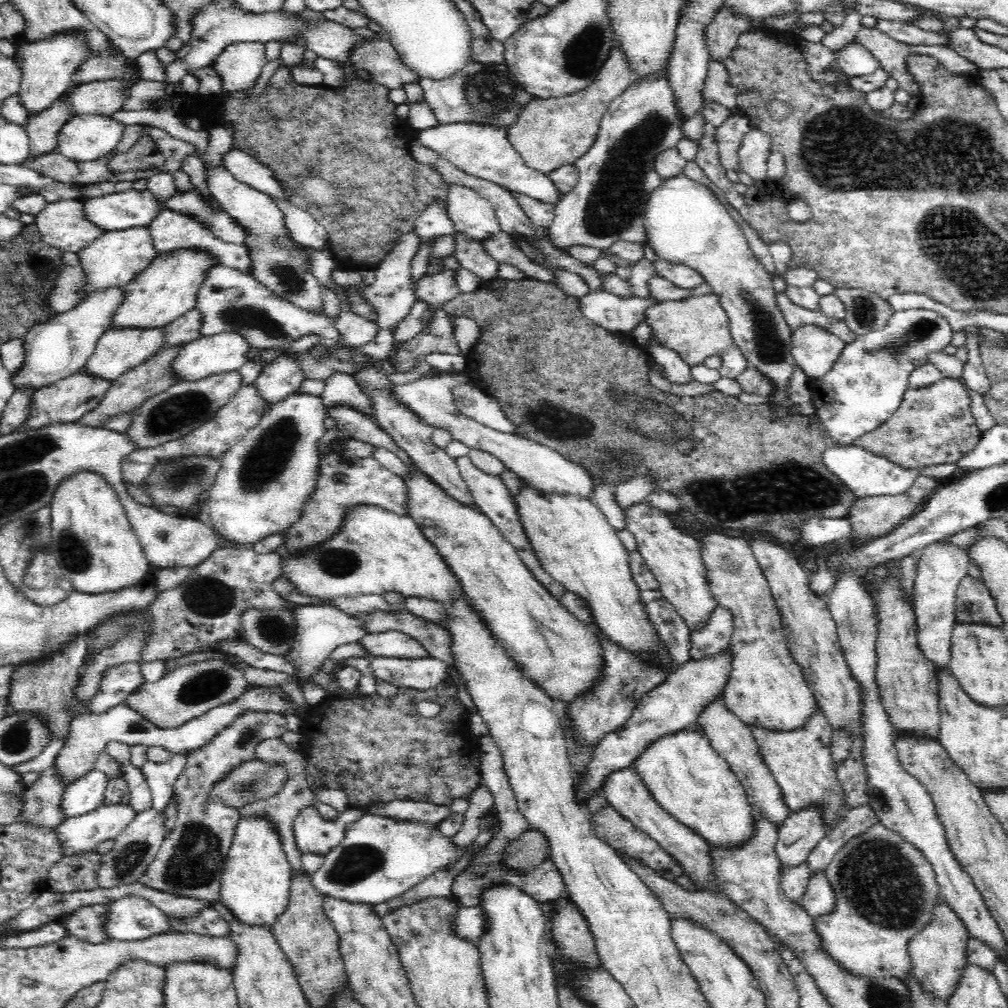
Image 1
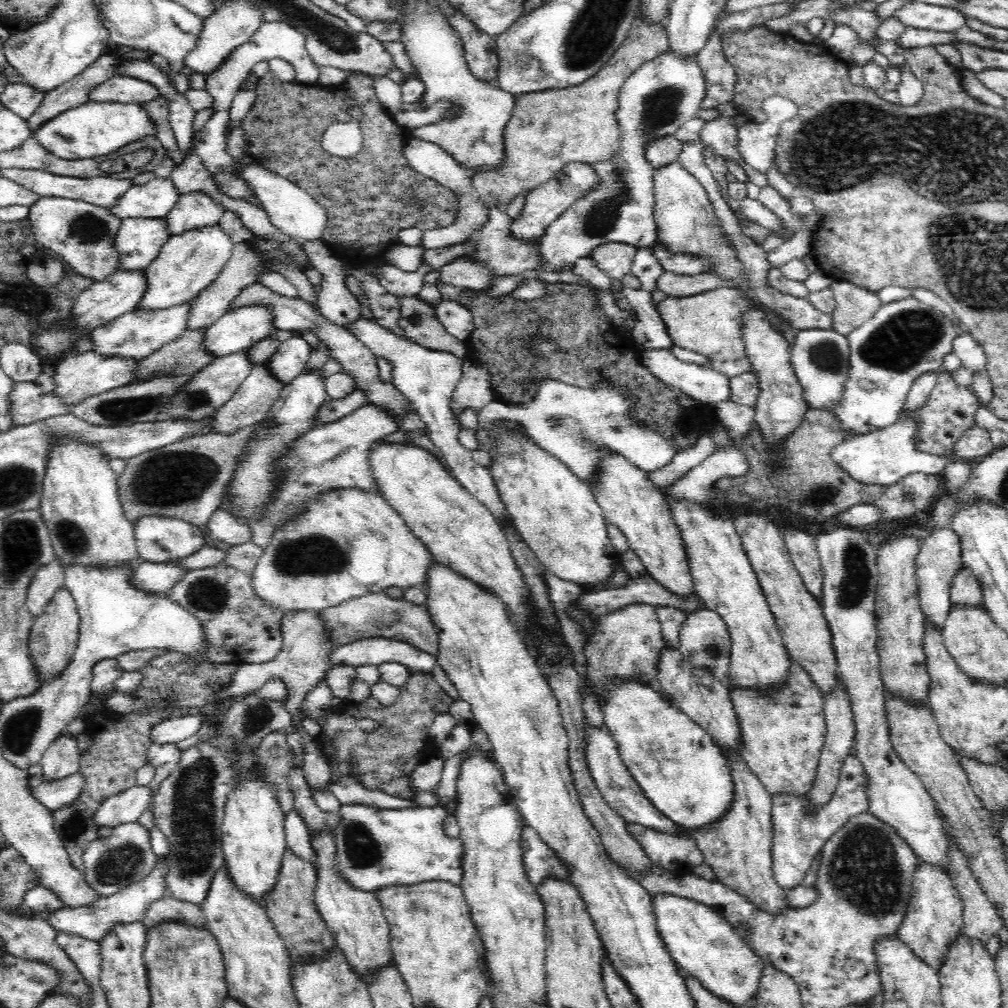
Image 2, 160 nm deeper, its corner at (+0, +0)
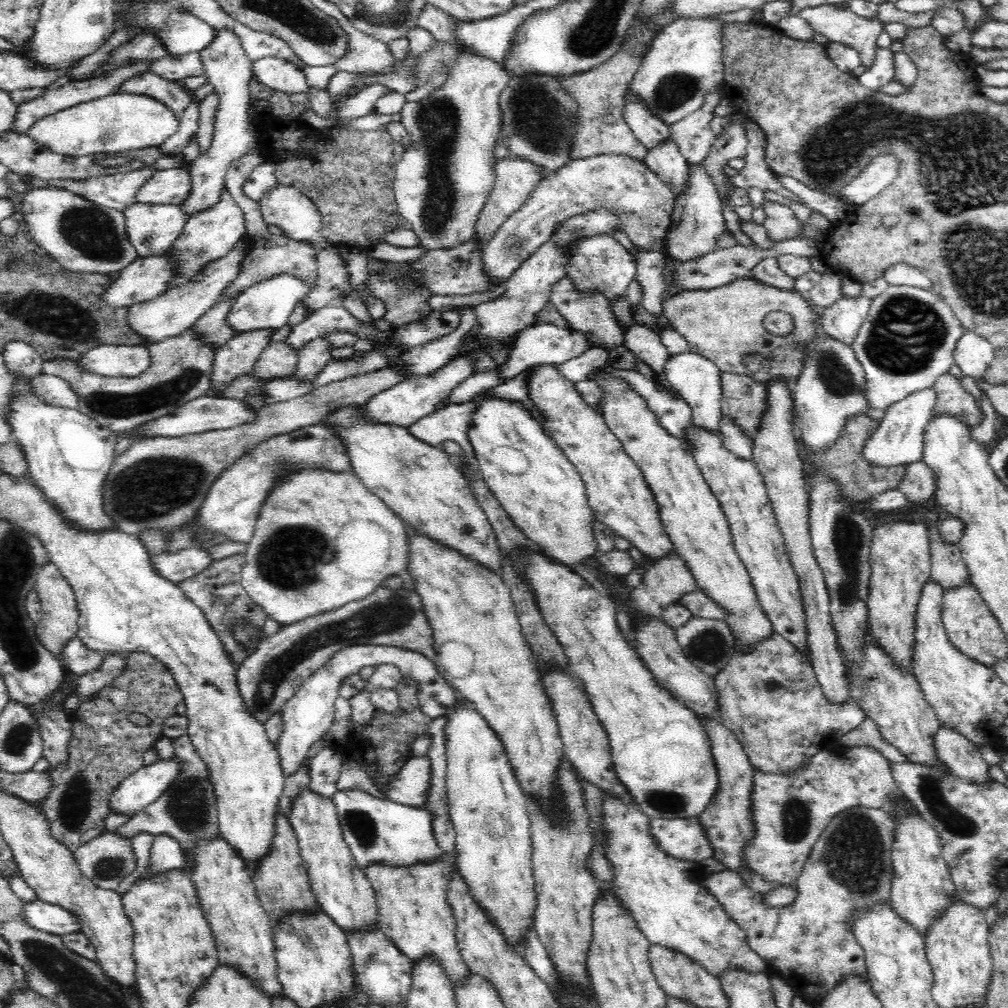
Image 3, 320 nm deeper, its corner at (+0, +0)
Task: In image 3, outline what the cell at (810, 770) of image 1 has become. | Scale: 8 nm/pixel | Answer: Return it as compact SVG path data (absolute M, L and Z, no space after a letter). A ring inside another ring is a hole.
M775 634L774 637L770 637L769 640L754 646L750 653L738 653L738 649L736 649L729 666L724 668L722 672L718 672L715 676L715 686L715 690L719 695L718 703L720 703L720 712L718 713L720 713L720 723L726 728L729 728L730 732L740 741L742 749L746 752L746 755L749 757L750 763L755 767L755 770L759 770L759 772L766 774L786 774L804 769L806 764L816 756L816 754L822 753L829 747L835 746L842 736L846 736L850 730L854 730L856 726L860 726L860 724L864 722L864 718L866 718L866 713L861 707L854 706L853 703L848 702L848 704L842 706L832 706L828 704L822 688L819 686L810 658L802 655L802 653L798 652L790 642L787 642L785 638L782 638L782 636L778 634Z

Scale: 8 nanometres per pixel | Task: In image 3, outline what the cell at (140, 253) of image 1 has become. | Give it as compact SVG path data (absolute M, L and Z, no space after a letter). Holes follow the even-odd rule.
M135 203L123 214L126 236L138 258L165 256L188 220L175 205Z

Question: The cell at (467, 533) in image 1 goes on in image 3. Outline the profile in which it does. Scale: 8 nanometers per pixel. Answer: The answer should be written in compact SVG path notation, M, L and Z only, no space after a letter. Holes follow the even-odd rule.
M359 408L336 410L326 422L338 425L338 435L344 439L354 465L354 472L375 495L378 495L400 518L403 518L410 529L414 529L423 537L437 542L446 549L455 550L468 560L500 574L504 566L503 556L498 546L496 531L484 508L473 493L468 480L449 460L440 447L422 442L401 426L386 426L368 423Z

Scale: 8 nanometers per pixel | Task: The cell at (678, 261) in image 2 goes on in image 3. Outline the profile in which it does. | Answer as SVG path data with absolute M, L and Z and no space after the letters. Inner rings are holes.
M704 164L700 167L690 168L690 187L686 188L683 196L676 200L670 224L663 238L665 254L674 263L704 258L714 250L718 250L718 240L729 234L723 214L724 206L720 203L716 187L710 183L710 179L704 171Z

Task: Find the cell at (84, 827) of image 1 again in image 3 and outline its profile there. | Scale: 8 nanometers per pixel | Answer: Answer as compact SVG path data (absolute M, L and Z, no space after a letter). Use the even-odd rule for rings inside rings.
M178 758L174 761L158 760L143 766L125 781L122 781L110 795L108 806L112 814L122 814L128 818L150 806L166 790L171 780L178 774Z

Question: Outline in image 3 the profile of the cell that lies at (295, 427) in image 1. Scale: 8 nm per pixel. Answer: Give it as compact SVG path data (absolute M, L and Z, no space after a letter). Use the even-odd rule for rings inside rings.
M327 335L304 344L304 348L297 353L297 367L293 377L297 382L316 382L318 376L324 372L331 360L329 344L325 342Z

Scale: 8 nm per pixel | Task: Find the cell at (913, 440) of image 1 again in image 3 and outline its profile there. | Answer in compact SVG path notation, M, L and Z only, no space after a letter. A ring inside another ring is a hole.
M949 372L938 375L933 387L937 394L934 417L944 415L970 427L980 424L985 418L981 404L961 385L959 376Z

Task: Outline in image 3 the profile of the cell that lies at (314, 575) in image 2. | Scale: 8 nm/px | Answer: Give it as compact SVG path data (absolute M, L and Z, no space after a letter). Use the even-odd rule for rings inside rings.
M306 470L282 478L282 483L266 498L262 514L257 520L256 532L247 544L246 564L242 568L241 583L248 596L274 620L283 626L300 622L337 609L346 603L362 600L381 586L386 578L398 576L410 566L410 541L407 524L378 495L375 495L356 474L330 473L329 470ZM354 519L372 521L384 527L390 535L390 550L384 572L372 580L357 582L339 567L336 538L342 528Z

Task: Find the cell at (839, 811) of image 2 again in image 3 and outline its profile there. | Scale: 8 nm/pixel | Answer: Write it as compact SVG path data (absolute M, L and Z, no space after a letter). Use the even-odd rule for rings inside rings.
M872 746L829 747L796 772L766 774L755 770L753 797L757 834L745 849L750 868L768 882L793 886L814 844L833 818L858 806L882 809L898 794L891 762Z

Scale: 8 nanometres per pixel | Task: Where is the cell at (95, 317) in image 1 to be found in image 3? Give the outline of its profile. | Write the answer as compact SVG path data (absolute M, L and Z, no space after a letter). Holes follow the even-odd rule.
M167 255L148 258L136 257L134 262L113 277L110 286L101 294L101 302L111 309L129 309L133 305L147 302L164 293L173 274L173 262Z

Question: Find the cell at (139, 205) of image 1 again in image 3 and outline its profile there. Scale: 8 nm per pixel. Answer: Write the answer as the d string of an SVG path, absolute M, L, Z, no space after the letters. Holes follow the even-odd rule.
M174 168L156 171L154 176L136 192L135 203L146 206L175 205L186 201L190 192L190 174Z

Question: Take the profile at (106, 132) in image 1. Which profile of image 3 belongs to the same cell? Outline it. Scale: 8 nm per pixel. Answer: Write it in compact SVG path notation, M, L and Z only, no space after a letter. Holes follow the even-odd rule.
M109 94L46 115L27 131L35 142L58 155L82 157L104 153L122 154L126 150L160 147L175 134L179 120L161 102L143 94Z

